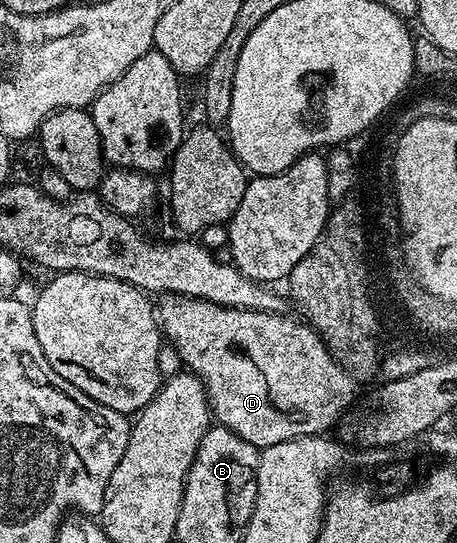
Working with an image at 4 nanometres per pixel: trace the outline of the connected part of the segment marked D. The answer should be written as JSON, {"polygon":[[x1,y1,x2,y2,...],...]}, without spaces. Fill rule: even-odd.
{"polygon":[[165,294,160,300,155,311,164,339,178,351,182,365,201,380,209,396,212,419,220,427,229,428,239,434,239,438,251,442,258,450,275,446,275,442,328,433,338,423,340,412,352,406,358,381,338,364,329,347,321,341,320,334,308,323,292,320,289,314,228,308,190,296]]}

